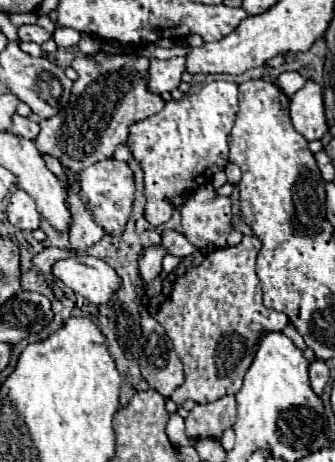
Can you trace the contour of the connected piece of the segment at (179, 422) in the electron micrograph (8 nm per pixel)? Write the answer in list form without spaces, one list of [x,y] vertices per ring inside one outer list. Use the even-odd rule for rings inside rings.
[[[172,414],[170,422],[166,426],[166,434],[174,446],[194,446],[194,438],[186,438],[184,430],[184,418],[180,414]]]

